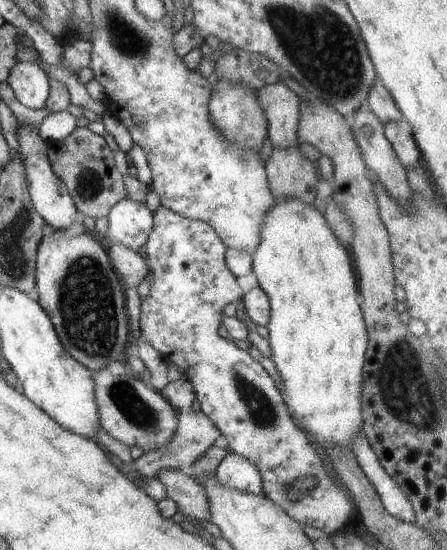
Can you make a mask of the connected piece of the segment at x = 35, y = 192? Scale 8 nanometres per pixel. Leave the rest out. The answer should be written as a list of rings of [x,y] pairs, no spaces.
[[[21,124],[17,128],[17,138],[32,207],[45,224],[52,226],[55,230],[68,230],[70,225],[74,224],[78,210],[69,197],[64,182],[53,173],[47,156],[47,142],[40,138],[39,130],[32,128],[32,126],[26,126],[26,124]]]

